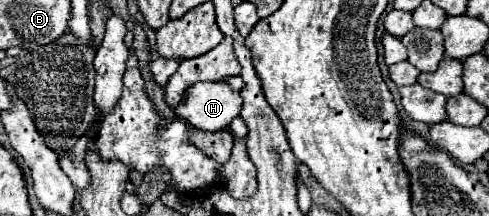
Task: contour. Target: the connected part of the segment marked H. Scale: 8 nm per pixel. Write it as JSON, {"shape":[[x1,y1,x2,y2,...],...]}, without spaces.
{"shape":[[195,83,191,91,185,91,175,115,201,131,221,131,239,115,241,107,241,95,229,83]]}

